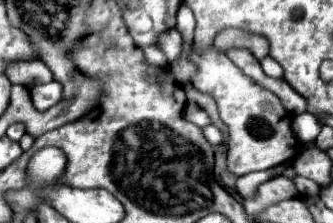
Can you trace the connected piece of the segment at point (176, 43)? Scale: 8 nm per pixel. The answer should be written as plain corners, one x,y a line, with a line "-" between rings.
170,29
160,37
160,47
168,57
168,63
172,63
182,53
182,35
178,29

